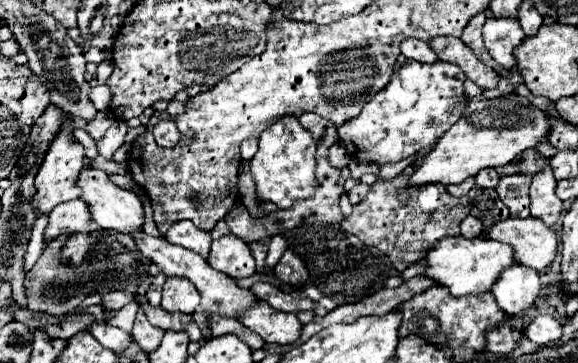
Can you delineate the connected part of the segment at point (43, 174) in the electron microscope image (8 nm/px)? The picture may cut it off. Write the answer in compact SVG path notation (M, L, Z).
M62 118L60 130L56 132L54 140L50 142L50 148L44 156L44 162L36 174L36 198L34 198L34 208L38 214L50 214L52 208L56 204L68 202L68 200L76 200L80 198L80 188L76 184L80 170L84 168L84 158L86 158L86 150L84 146L74 138L74 124L72 118Z

